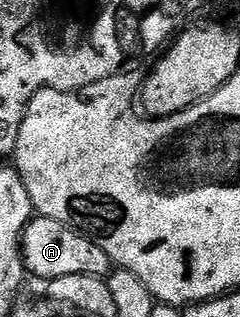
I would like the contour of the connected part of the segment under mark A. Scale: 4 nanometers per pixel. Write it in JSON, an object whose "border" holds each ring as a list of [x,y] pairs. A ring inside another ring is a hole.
{"border":[[[38,215],[31,219],[22,234],[22,260],[26,262],[26,270],[41,281],[49,281],[56,277],[68,277],[71,273],[84,273],[88,277],[106,277],[112,270],[108,253],[100,249],[100,245],[88,235],[83,235],[74,227],[56,221],[52,217]]]}

